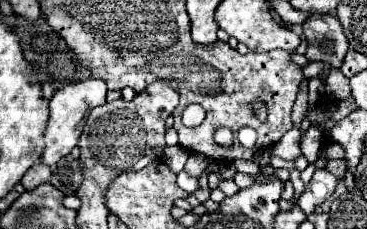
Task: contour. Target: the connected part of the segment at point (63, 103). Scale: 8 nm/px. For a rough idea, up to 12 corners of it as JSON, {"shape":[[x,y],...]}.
{"shape":[[80,80],[50,100],[40,160],[52,166],[80,140],[106,82]]}

